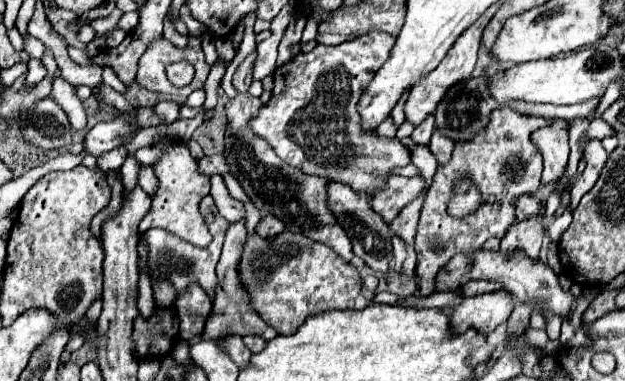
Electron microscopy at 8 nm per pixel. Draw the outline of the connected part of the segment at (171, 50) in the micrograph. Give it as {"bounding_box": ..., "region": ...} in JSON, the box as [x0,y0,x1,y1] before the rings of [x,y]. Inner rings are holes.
{"bounding_box":[137,38,209,96],"region":[[[160,38],[151,42],[149,50],[141,56],[139,72],[137,72],[137,84],[145,86],[147,90],[157,90],[157,92],[173,94],[173,96],[189,96],[193,90],[203,88],[207,74],[209,74],[209,64],[205,62],[199,40],[189,40],[187,50],[177,50],[169,40]],[[175,62],[193,64],[195,78],[191,84],[179,88],[167,80],[165,68],[169,64],[175,64]]]}

